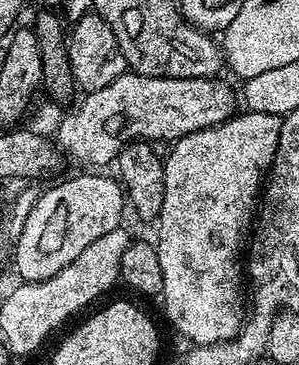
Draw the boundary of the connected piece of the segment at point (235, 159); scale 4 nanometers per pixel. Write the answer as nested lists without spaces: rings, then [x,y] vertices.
[[[239,112],[213,128],[195,130],[189,136],[178,139],[164,161],[165,204],[161,204],[157,219],[157,249],[163,277],[161,301],[172,328],[180,330],[188,338],[188,343],[208,346],[227,342],[237,336],[243,327],[245,306],[243,310],[242,282],[245,282],[245,262],[241,255],[257,214],[257,199],[260,197],[265,175],[275,163],[280,136],[280,115]]]

